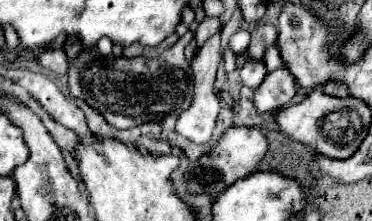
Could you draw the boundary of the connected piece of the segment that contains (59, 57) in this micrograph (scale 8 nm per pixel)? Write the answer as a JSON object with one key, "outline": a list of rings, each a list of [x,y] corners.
{"outline":[[[50,49],[50,51],[42,51],[40,53],[40,65],[60,77],[66,77],[68,73],[68,57],[64,53],[64,49]]]}

